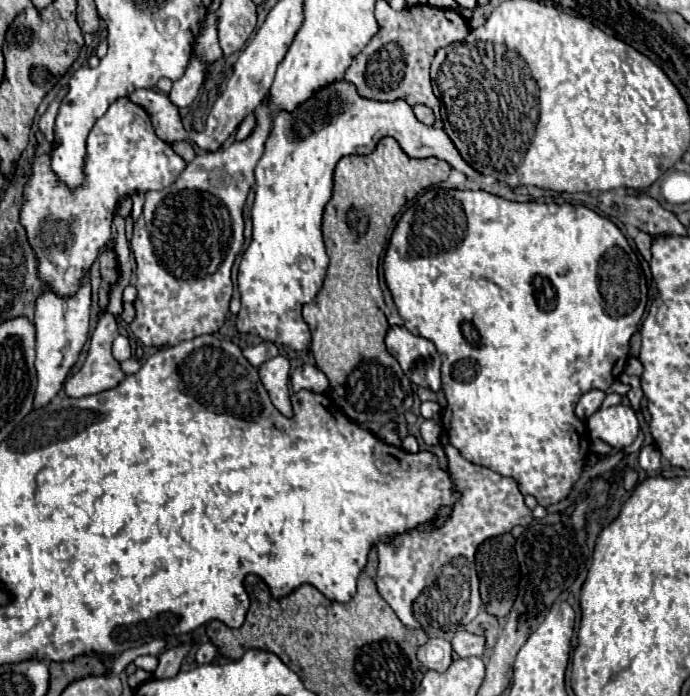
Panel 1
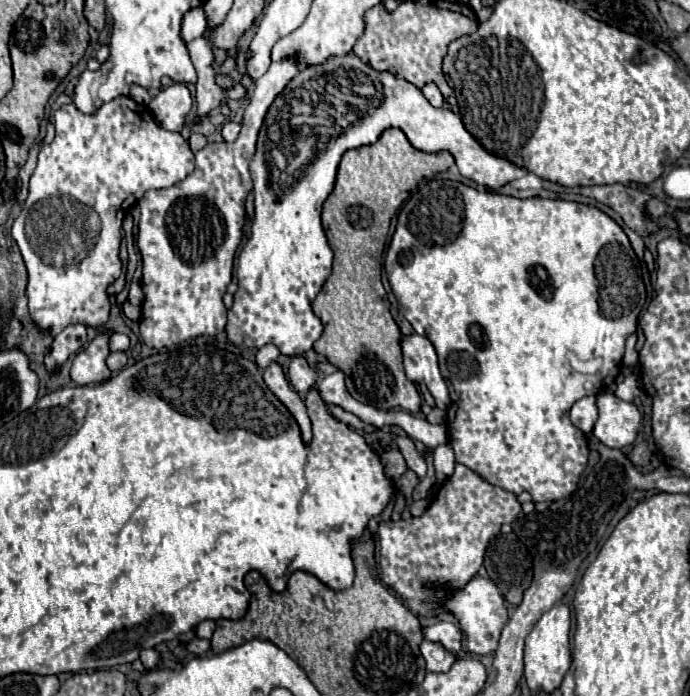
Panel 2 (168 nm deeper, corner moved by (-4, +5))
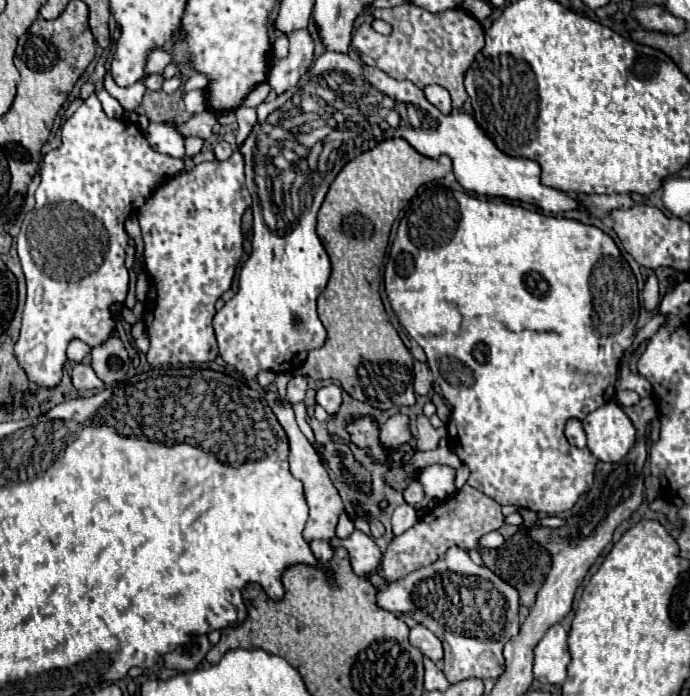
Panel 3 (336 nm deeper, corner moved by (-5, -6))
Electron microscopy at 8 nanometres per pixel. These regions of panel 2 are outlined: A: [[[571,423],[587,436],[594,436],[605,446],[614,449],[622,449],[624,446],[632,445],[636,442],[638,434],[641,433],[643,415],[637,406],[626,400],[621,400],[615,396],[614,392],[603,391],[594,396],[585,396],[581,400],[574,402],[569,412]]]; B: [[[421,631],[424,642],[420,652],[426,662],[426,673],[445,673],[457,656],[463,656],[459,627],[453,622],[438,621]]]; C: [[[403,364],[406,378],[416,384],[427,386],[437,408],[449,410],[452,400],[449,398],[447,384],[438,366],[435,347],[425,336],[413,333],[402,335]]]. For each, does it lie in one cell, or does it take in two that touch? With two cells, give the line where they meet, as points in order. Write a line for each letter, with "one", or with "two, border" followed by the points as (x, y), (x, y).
A: two, border (596, 397), (594, 404), (597, 415), (590, 433), (591, 435)
B: two, border (424, 640), (436, 642), (456, 656)
C: one

